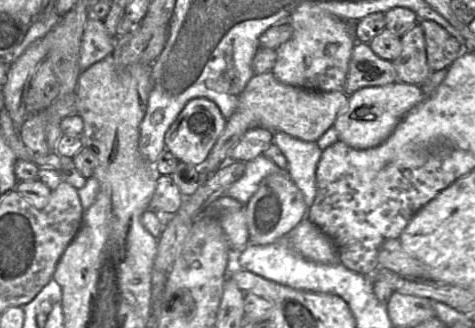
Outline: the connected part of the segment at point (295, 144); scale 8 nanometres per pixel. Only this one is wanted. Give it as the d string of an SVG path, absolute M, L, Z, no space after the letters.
M275 132L272 143L285 155L287 172L303 194L307 209L316 197L316 169L322 150L317 142L307 142L284 132Z

